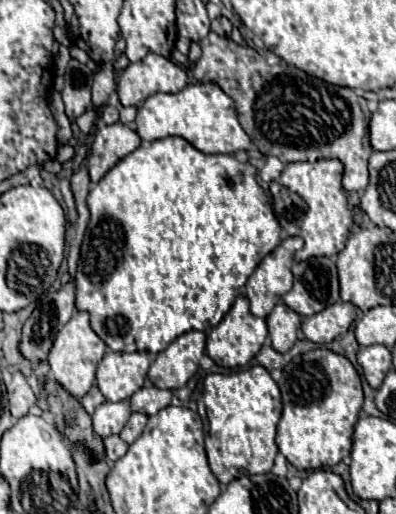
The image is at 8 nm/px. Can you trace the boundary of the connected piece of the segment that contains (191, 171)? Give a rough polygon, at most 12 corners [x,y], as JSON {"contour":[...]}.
{"contour":[[182,137],[90,191],[76,307],[124,351],[214,329],[280,243]]}

